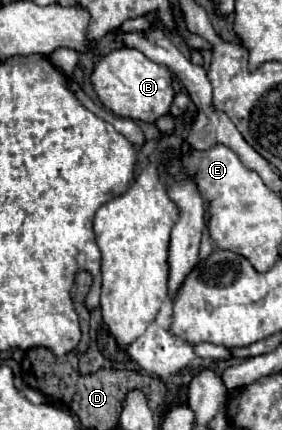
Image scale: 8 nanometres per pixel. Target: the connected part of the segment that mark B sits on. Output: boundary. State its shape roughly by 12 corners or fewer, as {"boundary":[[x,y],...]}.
{"boundary":[[137,48],[95,66],[93,88],[117,116],[157,122],[175,98],[167,66]]}

